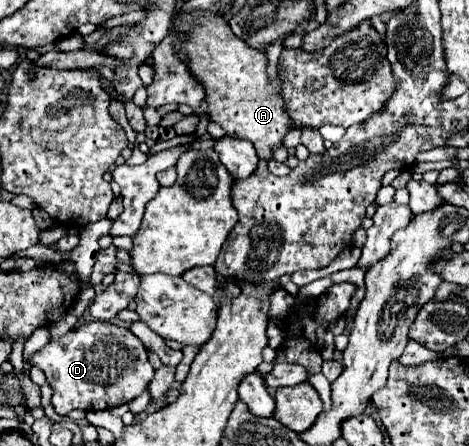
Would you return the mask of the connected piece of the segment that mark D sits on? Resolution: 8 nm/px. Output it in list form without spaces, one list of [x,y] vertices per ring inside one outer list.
[[[89,322],[45,344],[35,352],[31,364],[41,368],[53,386],[55,412],[67,416],[75,408],[109,410],[145,392],[155,374],[147,352],[145,344],[131,330],[111,322]]]

